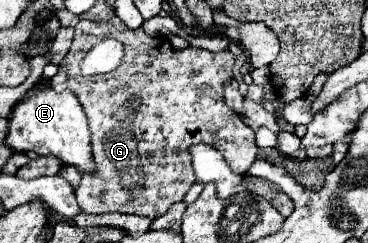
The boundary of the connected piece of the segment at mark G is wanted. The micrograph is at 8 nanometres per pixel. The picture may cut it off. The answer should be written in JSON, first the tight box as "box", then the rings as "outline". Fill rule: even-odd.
{"box":[50,16,258,220],"outline":[[[116,16],[106,22],[90,22],[80,20],[76,26],[74,42],[70,52],[58,66],[58,74],[50,80],[50,86],[56,92],[64,88],[72,90],[90,122],[92,132],[92,152],[96,160],[96,176],[82,176],[80,188],[76,188],[76,198],[86,214],[106,214],[106,212],[120,212],[120,214],[138,214],[150,220],[160,218],[172,204],[180,202],[186,192],[196,182],[194,170],[190,166],[188,144],[206,142],[212,144],[218,152],[224,154],[228,166],[236,174],[246,174],[252,162],[258,158],[256,134],[248,128],[242,118],[230,110],[224,102],[224,82],[232,78],[234,56],[226,52],[210,52],[202,48],[188,46],[184,50],[174,50],[168,38],[154,36],[150,38],[144,34],[142,28],[132,32],[124,28],[124,22]],[[104,38],[116,38],[124,46],[124,58],[120,64],[120,74],[100,74],[100,76],[84,76],[80,70],[80,60],[88,54],[88,50]]]}

